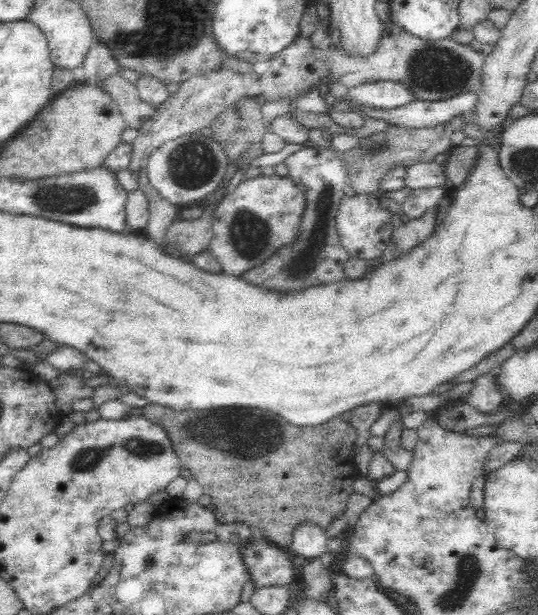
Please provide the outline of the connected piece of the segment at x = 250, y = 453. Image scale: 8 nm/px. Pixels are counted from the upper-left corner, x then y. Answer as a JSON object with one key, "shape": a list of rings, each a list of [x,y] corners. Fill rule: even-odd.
{"shape":[[[147,403],[140,408],[140,417],[148,419],[166,431],[172,449],[182,468],[190,470],[193,478],[211,498],[216,520],[222,524],[240,522],[258,529],[270,543],[288,549],[294,528],[302,522],[313,522],[328,528],[330,520],[346,510],[346,500],[353,493],[352,480],[357,476],[353,457],[356,429],[340,417],[330,418],[314,428],[292,428],[280,416],[258,408],[213,408],[204,412],[178,412],[168,407]],[[284,434],[298,436],[302,446],[314,440],[314,456],[300,456],[294,446],[292,478],[282,486],[264,482],[264,458],[274,452]]]}

